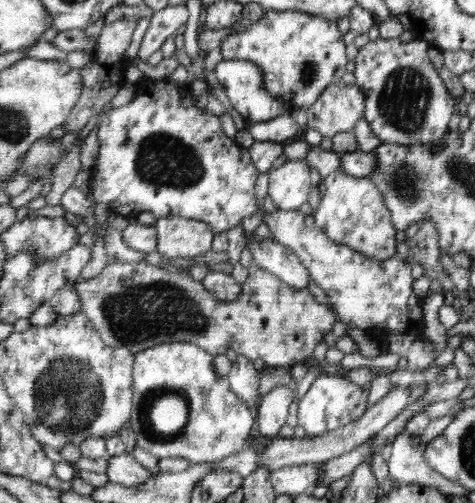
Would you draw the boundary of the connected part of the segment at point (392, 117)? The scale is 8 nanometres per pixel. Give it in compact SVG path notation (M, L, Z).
M399 38L381 39L369 41L359 49L355 59L356 85L365 94L364 119L369 123L382 143L397 145L429 144L437 141L443 134L449 131L449 122L455 114L454 106L456 98L447 90L443 79L435 70L429 60L428 49L431 46L425 41L414 39L410 43L403 43Z

